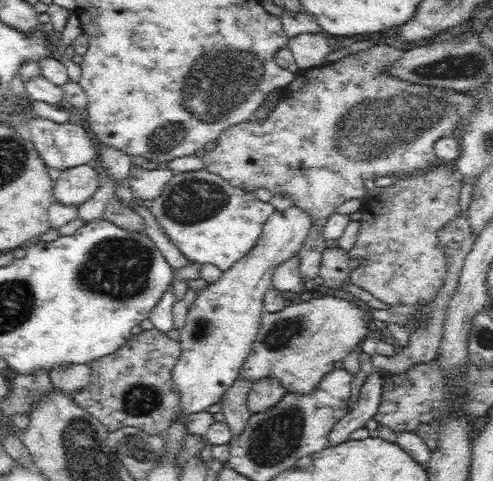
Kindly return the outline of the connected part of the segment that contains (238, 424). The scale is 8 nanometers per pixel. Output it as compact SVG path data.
M238 378L221 399L221 412L225 415L224 424L229 426L232 437L238 437L253 414L246 404L252 386L253 383L246 378Z

